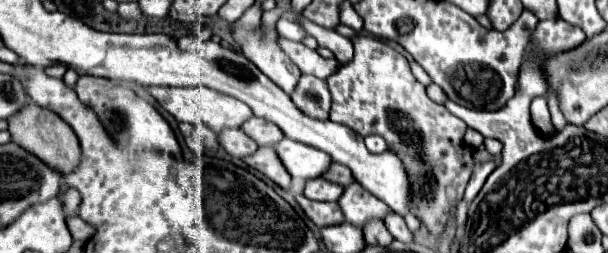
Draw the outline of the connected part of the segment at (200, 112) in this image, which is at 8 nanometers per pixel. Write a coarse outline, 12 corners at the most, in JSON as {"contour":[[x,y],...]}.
{"contour":[[146,86],[178,122],[216,134],[252,110],[206,86]]}

